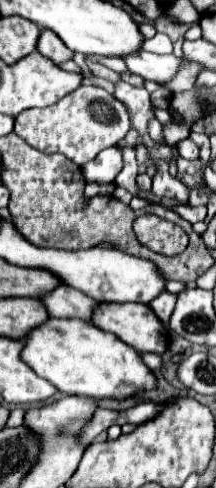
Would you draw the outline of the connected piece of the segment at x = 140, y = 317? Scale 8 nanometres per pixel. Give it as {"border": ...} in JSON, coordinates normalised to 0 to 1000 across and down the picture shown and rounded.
{"border":[[[463,619],[435,631],[435,668],[565,693],[630,721],[750,725],[778,709],[750,672],[713,668],[713,639],[676,623]]]}

